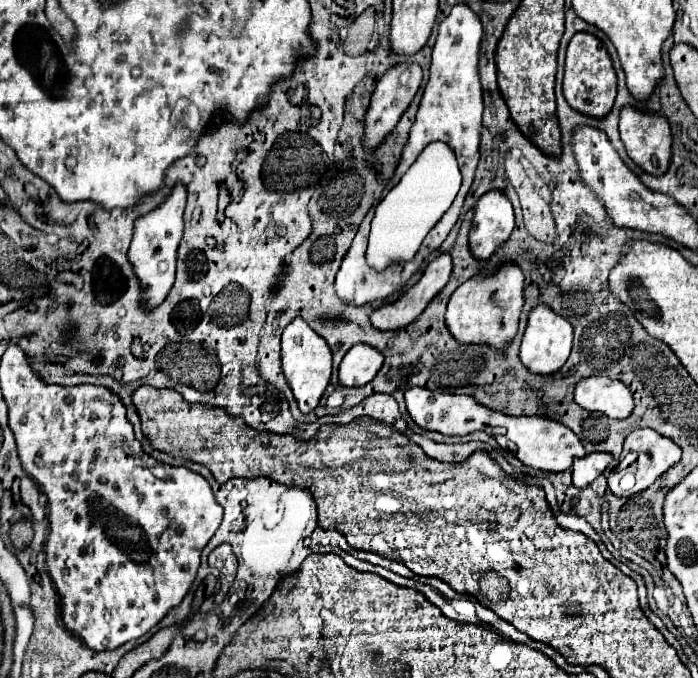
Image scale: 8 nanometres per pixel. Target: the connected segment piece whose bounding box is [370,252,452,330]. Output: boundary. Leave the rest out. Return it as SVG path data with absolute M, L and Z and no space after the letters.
M448 252L430 262L422 278L394 304L386 304L372 312L372 326L378 330L400 330L412 324L432 302L432 298L446 286L452 272L452 258Z

